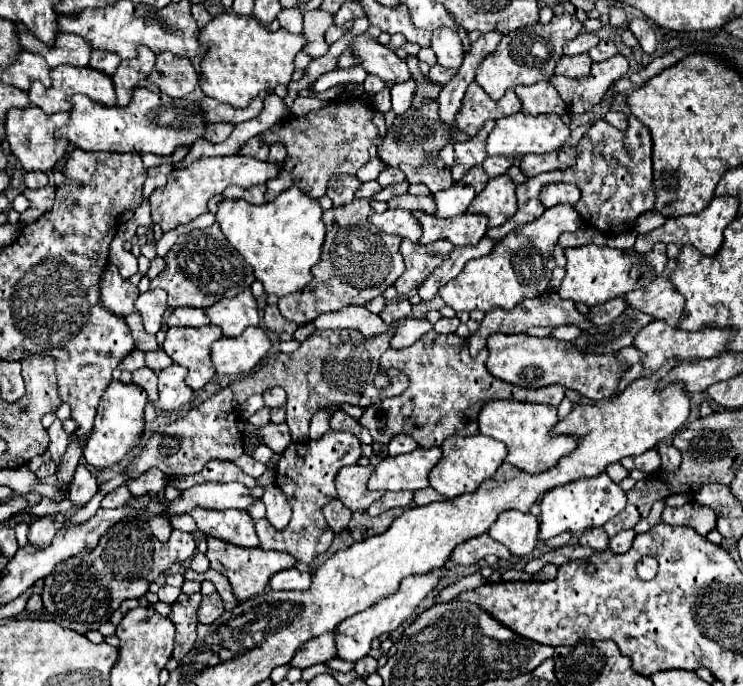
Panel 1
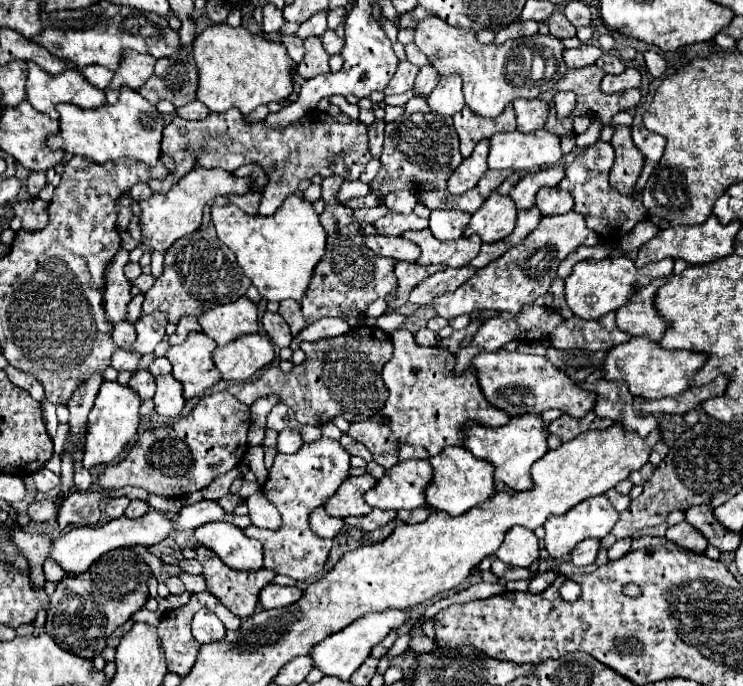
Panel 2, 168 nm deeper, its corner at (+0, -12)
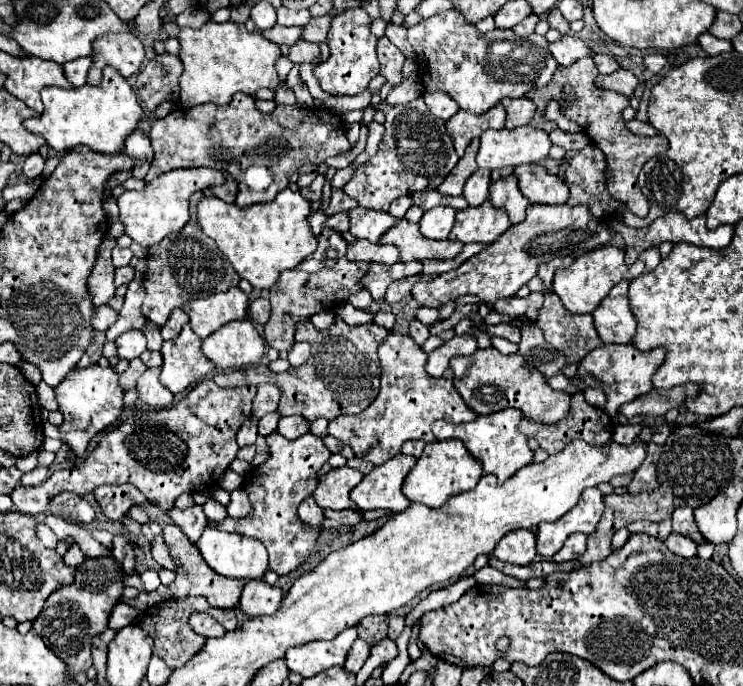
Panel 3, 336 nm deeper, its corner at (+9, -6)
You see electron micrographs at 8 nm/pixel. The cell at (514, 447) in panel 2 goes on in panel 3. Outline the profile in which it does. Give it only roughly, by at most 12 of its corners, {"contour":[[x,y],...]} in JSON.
{"contour":[[507,408],[467,424],[437,420],[437,440],[459,438],[499,482],[533,460]]}

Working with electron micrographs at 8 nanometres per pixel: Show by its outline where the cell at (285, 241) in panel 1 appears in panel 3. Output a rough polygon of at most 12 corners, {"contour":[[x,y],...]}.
{"contour":[[291,188],[197,222],[259,290],[315,252],[311,202]]}

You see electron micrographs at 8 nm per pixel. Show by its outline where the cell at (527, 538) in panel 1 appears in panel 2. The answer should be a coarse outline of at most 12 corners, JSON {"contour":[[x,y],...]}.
{"contour":[[514,526],[496,556],[508,566],[528,568],[538,558],[532,530]]}

